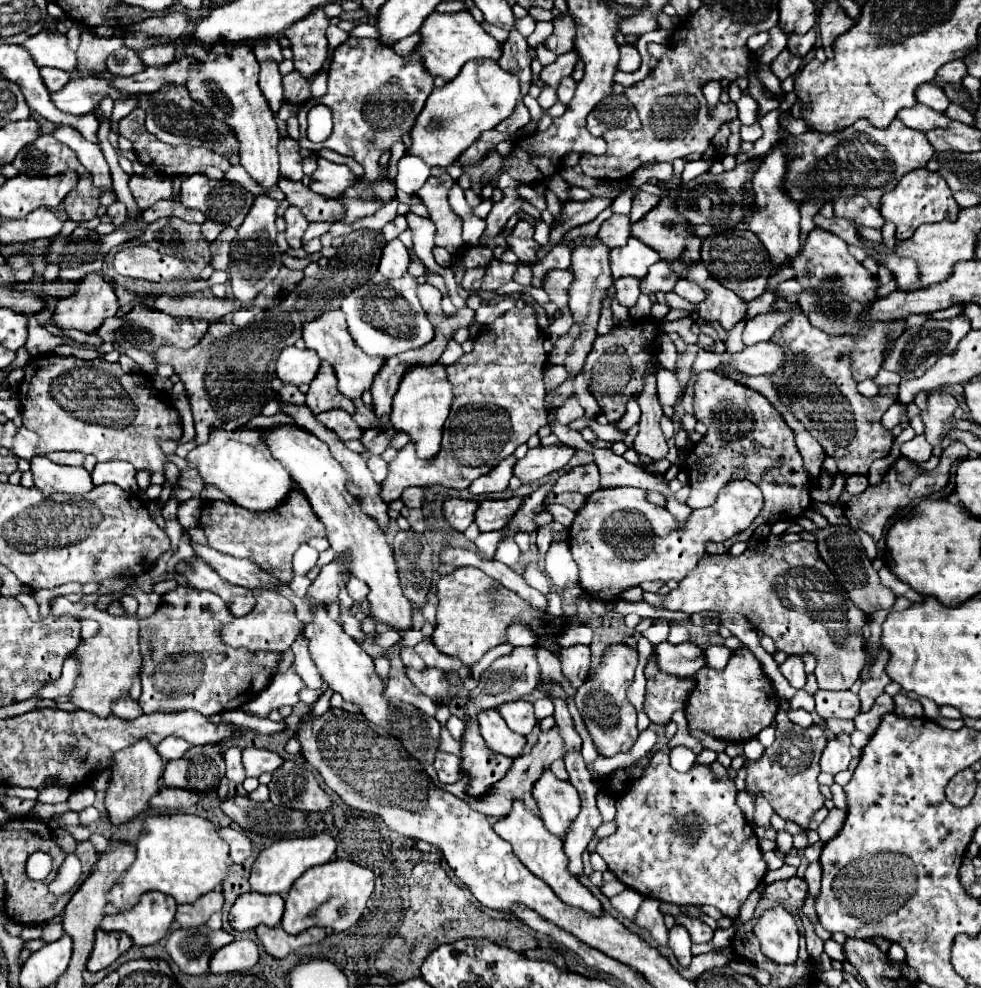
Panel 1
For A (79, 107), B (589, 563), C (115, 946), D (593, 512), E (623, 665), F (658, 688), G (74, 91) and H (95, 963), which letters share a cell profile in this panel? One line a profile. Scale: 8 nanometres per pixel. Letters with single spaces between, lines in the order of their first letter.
A G
B D
C H
E
F

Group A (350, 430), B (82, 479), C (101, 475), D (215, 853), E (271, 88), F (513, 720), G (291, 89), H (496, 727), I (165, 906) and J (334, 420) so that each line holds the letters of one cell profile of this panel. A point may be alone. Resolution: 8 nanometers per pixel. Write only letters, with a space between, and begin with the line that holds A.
A J
B
C
D
E
F
G
H
I

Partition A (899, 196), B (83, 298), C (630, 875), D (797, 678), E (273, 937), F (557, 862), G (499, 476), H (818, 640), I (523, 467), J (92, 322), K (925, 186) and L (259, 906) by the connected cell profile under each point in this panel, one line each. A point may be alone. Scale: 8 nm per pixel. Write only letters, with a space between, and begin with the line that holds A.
A K
B J
C
D
E
F
G
H
I
L

